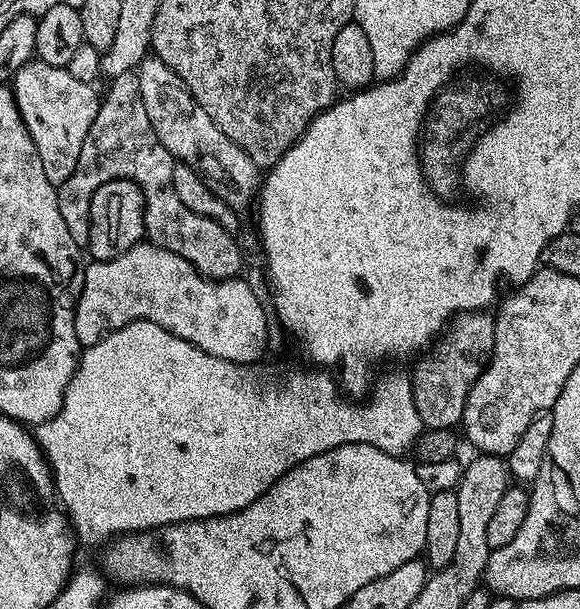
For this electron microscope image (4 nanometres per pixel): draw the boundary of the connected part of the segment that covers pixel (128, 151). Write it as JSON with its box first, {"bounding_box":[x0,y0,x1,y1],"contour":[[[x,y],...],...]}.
{"bounding_box":[57,70,241,280],"contour":[[[135,70],[127,71],[125,74],[114,76],[108,81],[108,84],[107,92],[102,95],[97,107],[91,129],[88,130],[87,137],[83,140],[75,170],[57,188],[59,212],[63,216],[63,222],[66,223],[71,238],[75,238],[75,242],[82,246],[89,242],[90,202],[95,190],[107,181],[130,178],[136,181],[144,192],[145,233],[150,243],[158,244],[161,248],[179,254],[179,258],[187,258],[187,262],[191,262],[191,266],[195,266],[195,270],[199,270],[199,274],[206,276],[209,280],[234,279],[240,273],[237,271],[241,268],[241,248],[237,245],[238,237],[232,232],[223,230],[223,226],[219,226],[219,222],[215,222],[211,218],[203,218],[203,214],[195,214],[195,210],[187,210],[187,206],[183,206],[183,202],[180,201],[179,194],[176,194],[174,188],[173,165],[175,161],[166,147],[159,142],[154,127],[151,126],[147,110],[144,109],[137,72]]]}

